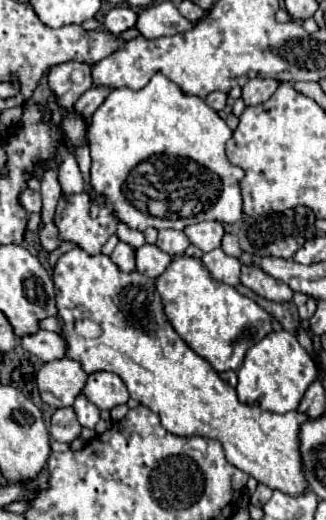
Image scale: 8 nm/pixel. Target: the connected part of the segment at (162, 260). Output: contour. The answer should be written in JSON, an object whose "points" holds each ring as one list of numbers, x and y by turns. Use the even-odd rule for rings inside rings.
{"points":[[144,244,136,250,136,270,148,278,158,278,170,262,172,258,156,244]]}

